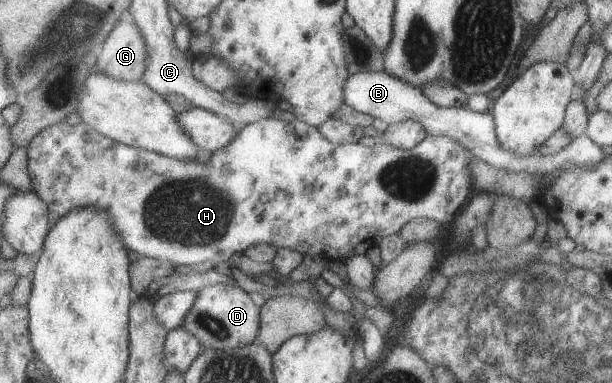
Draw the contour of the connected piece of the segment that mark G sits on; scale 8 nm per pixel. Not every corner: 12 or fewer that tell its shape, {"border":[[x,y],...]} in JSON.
{"border":[[126,17],[98,52],[100,71],[143,81],[148,42]]}

